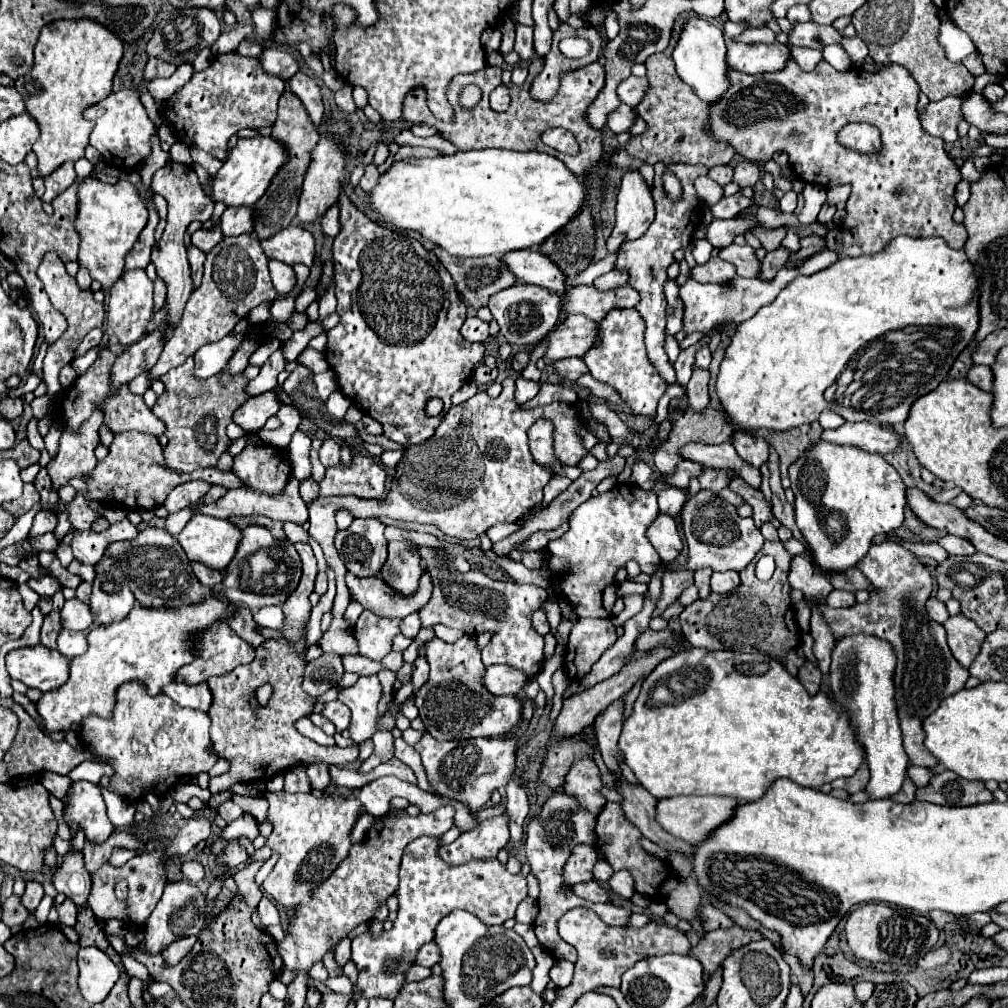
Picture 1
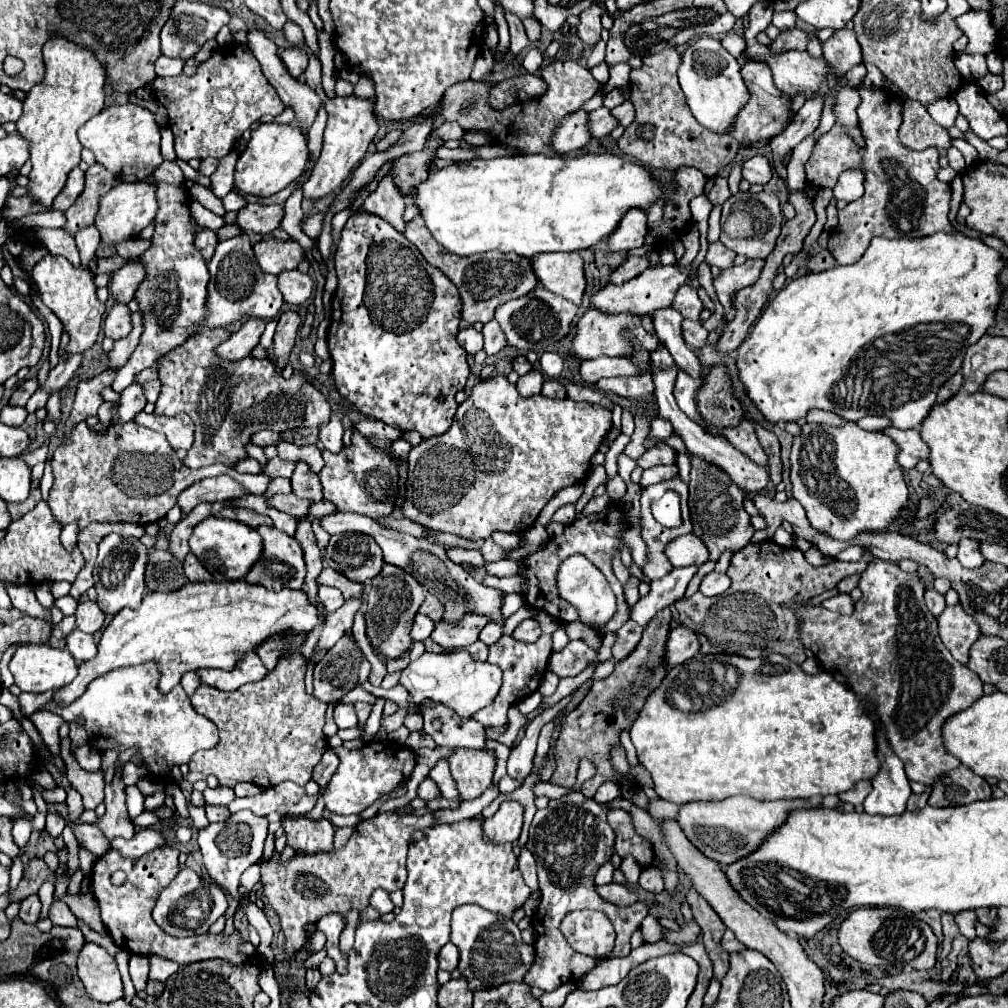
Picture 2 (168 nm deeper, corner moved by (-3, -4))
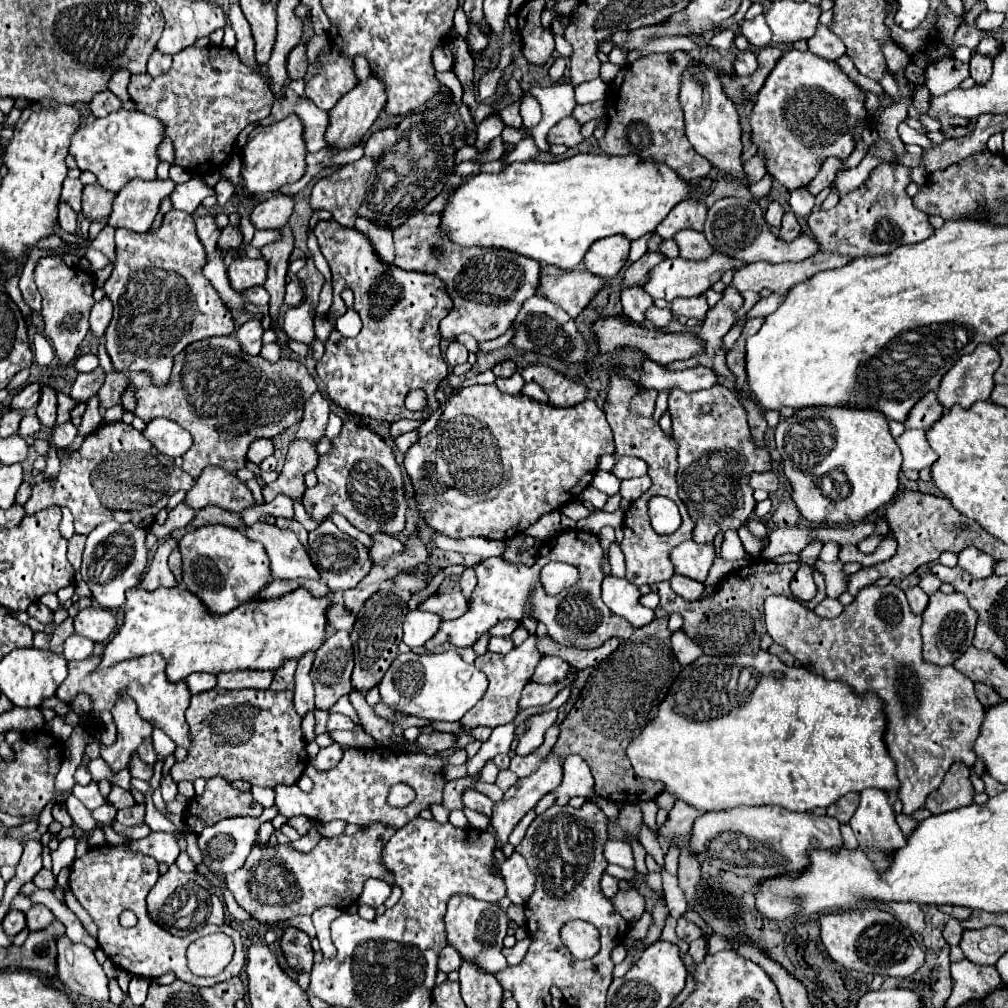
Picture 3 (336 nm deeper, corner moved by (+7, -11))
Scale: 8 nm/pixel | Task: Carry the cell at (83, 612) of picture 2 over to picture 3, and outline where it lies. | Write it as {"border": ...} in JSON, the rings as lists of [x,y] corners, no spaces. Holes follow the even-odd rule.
{"border":[[[90,606],[80,610],[74,620],[74,628],[78,634],[94,642],[104,642],[116,630],[116,616],[112,610]]]}

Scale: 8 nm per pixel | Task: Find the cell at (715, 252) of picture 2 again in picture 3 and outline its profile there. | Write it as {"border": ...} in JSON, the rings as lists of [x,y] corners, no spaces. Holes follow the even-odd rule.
{"border":[[[680,230],[672,236],[672,240],[678,244],[680,256],[688,260],[706,260],[708,254],[712,254],[712,246],[708,240],[704,240],[702,232],[692,230]]]}

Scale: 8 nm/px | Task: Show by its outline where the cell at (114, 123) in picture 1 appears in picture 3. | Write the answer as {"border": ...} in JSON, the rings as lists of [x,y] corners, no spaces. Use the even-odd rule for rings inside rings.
{"border":[[[118,110],[78,128],[72,136],[70,154],[80,170],[88,170],[98,178],[102,188],[118,192],[134,178],[156,178],[156,166],[160,162],[158,144],[166,136],[164,130],[166,126],[154,116],[138,110]]]}

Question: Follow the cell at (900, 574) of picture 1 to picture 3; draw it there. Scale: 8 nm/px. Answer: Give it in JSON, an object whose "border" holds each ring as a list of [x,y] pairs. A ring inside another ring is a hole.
{"border":[[[872,584],[872,586],[862,588],[862,590],[858,592],[856,600],[854,600],[852,604],[848,604],[848,606],[844,608],[844,612],[842,612],[838,618],[834,618],[834,620],[818,620],[818,616],[816,616],[812,610],[804,608],[800,602],[790,600],[790,598],[786,598],[786,596],[768,596],[768,598],[766,598],[766,630],[768,630],[768,634],[774,638],[776,644],[784,646],[806,670],[810,670],[810,672],[814,672],[814,674],[820,674],[820,676],[824,676],[824,678],[828,678],[828,680],[844,680],[844,682],[848,682],[858,694],[862,694],[862,692],[876,692],[876,694],[886,702],[886,708],[884,708],[884,710],[886,710],[886,718],[888,718],[886,744],[888,744],[888,750],[890,750],[892,758],[896,760],[896,770],[898,770],[898,780],[900,780],[898,798],[900,798],[902,804],[904,804],[904,814],[906,814],[906,816],[912,816],[918,808],[924,806],[928,794],[934,792],[934,790],[940,786],[944,774],[948,772],[948,768],[950,768],[956,760],[962,760],[964,764],[970,764],[970,766],[976,762],[974,740],[978,738],[980,726],[982,726],[982,720],[984,720],[984,706],[978,702],[978,698],[976,698],[976,694],[974,694],[974,682],[972,682],[970,678],[966,678],[962,672],[958,672],[953,665],[943,667],[934,666],[934,664],[928,664],[928,662],[922,660],[922,652],[920,652],[920,620],[922,620],[922,618],[910,610],[904,590],[902,590],[900,586],[894,586],[894,584],[888,584],[888,586],[874,586],[874,584]]]}

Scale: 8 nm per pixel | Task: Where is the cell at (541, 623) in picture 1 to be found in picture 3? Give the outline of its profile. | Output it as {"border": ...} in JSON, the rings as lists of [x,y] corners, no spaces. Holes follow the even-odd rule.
{"border":[[[494,636],[494,638],[490,638],[488,640],[488,652],[496,652],[496,654],[506,654],[506,652],[510,652],[514,648],[514,644],[512,644],[512,640],[506,636],[506,638],[502,638],[502,636]]]}

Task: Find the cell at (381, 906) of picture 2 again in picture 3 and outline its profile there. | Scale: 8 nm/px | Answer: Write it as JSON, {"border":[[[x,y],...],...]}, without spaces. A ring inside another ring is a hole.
{"border":[[[368,878],[364,884],[364,892],[358,898],[358,904],[368,904],[372,908],[378,908],[380,904],[384,904],[384,900],[390,896],[392,886],[384,880],[376,880],[376,878]]]}

